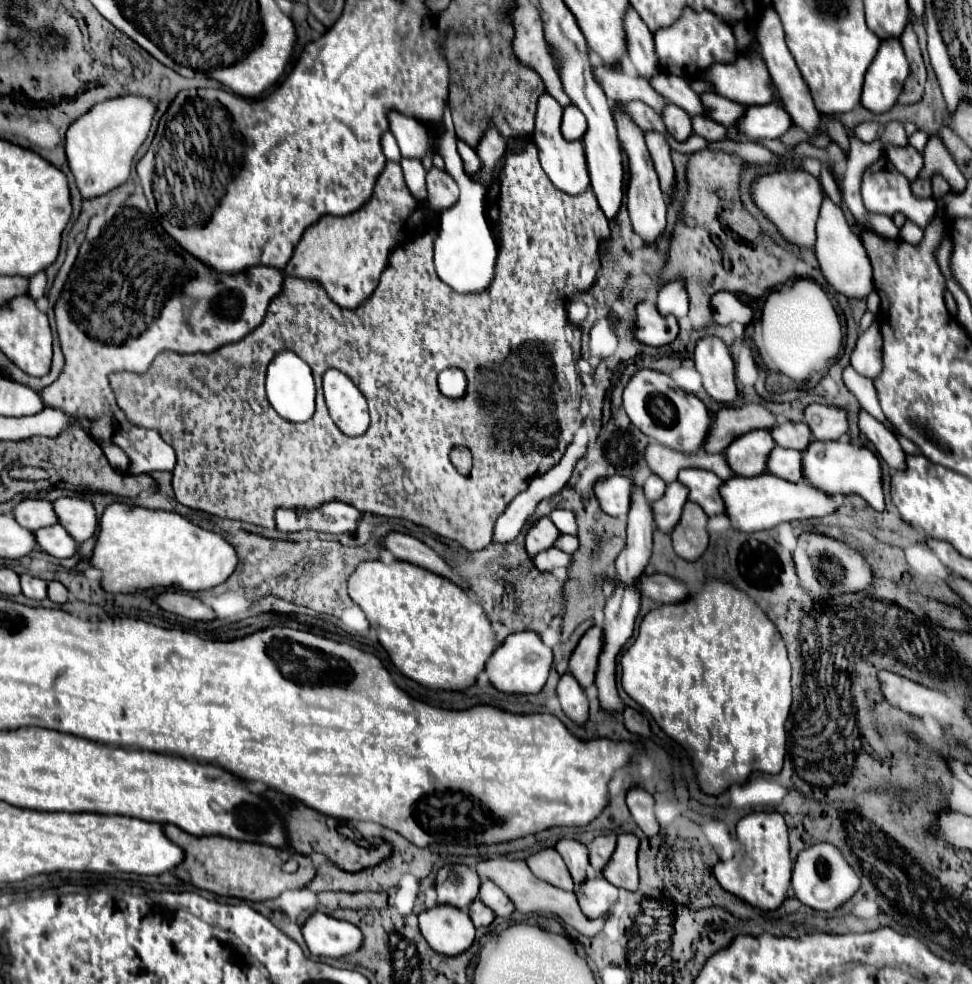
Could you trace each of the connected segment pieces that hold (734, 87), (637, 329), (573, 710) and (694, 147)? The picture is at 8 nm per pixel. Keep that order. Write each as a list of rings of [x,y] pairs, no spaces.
[[[754,52],[742,54],[734,64],[712,64],[706,78],[718,96],[726,96],[738,104],[770,104],[772,88],[766,64]]]
[[[636,304],[636,320],[632,324],[632,334],[638,342],[648,346],[664,346],[674,342],[678,336],[678,322],[674,316],[662,316],[654,304]]]
[[[566,672],[558,682],[558,698],[562,710],[578,724],[584,724],[588,718],[588,696],[584,688],[580,688],[578,680],[570,672]]]
[[[664,134],[671,150],[676,150],[685,154],[692,154],[698,150],[707,148],[708,141],[697,134],[693,134],[687,141],[681,143],[674,139],[671,135]]]

